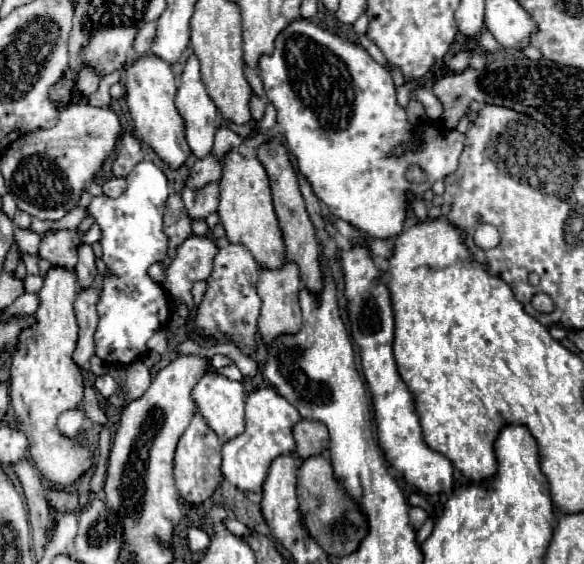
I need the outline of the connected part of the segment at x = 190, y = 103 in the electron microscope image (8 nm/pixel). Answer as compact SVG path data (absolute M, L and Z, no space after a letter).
M190 54L184 64L184 72L180 76L180 88L176 94L176 108L186 122L186 140L190 144L194 156L202 158L202 154L210 154L212 144L214 144L214 134L218 130L218 108L214 106L214 102L206 94L206 88L200 78L200 64L194 54Z

